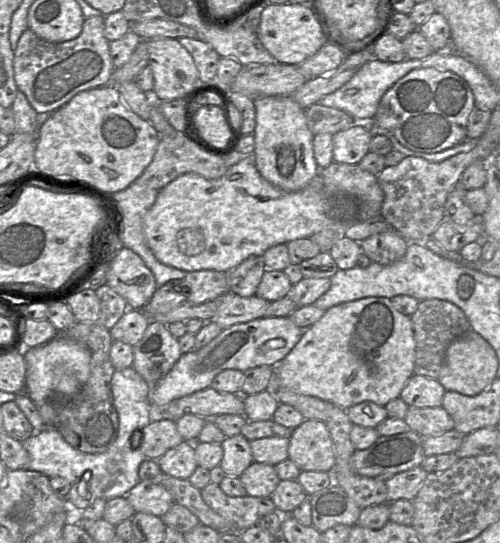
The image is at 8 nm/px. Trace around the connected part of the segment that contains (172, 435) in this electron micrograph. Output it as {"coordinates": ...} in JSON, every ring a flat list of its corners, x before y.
{"coordinates":[[172,420,151,421,142,429,143,438,139,450,147,459,158,462,166,451,184,441,175,422]]}

